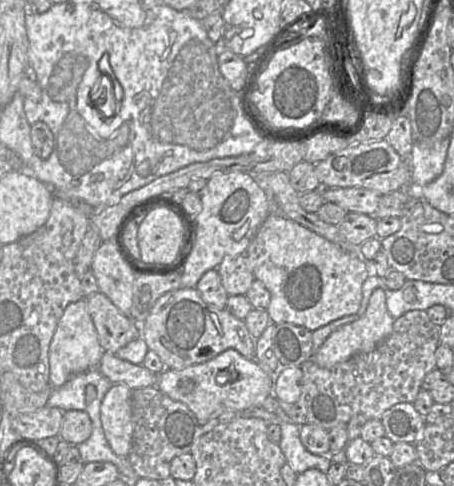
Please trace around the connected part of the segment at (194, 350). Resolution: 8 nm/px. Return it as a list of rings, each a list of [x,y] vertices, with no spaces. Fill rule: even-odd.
[[[180,287],[162,295],[140,326],[141,337],[149,350],[160,357],[165,369],[182,370],[207,362],[228,349],[235,349],[247,359],[256,357],[257,339],[250,335],[244,320],[205,302],[196,287]]]

